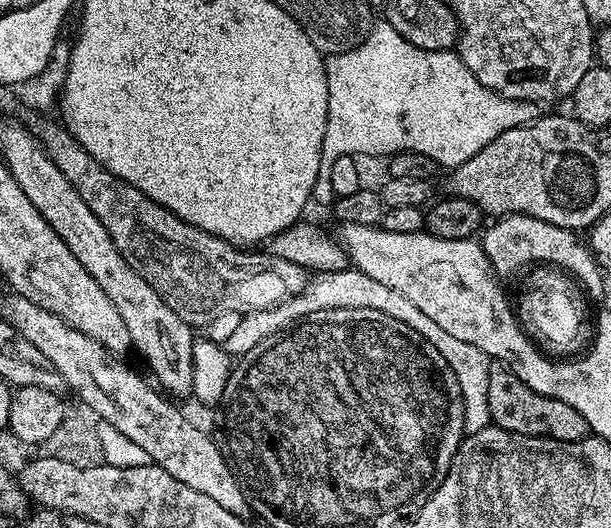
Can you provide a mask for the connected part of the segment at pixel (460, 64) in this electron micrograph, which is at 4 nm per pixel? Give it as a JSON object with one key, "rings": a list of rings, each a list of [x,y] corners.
{"rings":[[[379,22],[370,34],[353,50],[345,50],[336,56],[326,57],[327,85],[329,86],[329,110],[325,138],[321,146],[321,166],[317,170],[317,182],[311,191],[314,203],[330,205],[336,199],[329,174],[333,162],[342,156],[384,156],[390,158],[397,152],[416,152],[435,160],[436,165],[450,170],[469,162],[477,150],[489,146],[497,134],[513,130],[522,124],[533,124],[541,115],[538,103],[529,100],[507,100],[491,92],[472,74],[463,59],[454,51],[438,52],[421,50],[413,42],[405,42],[393,26]]]}

